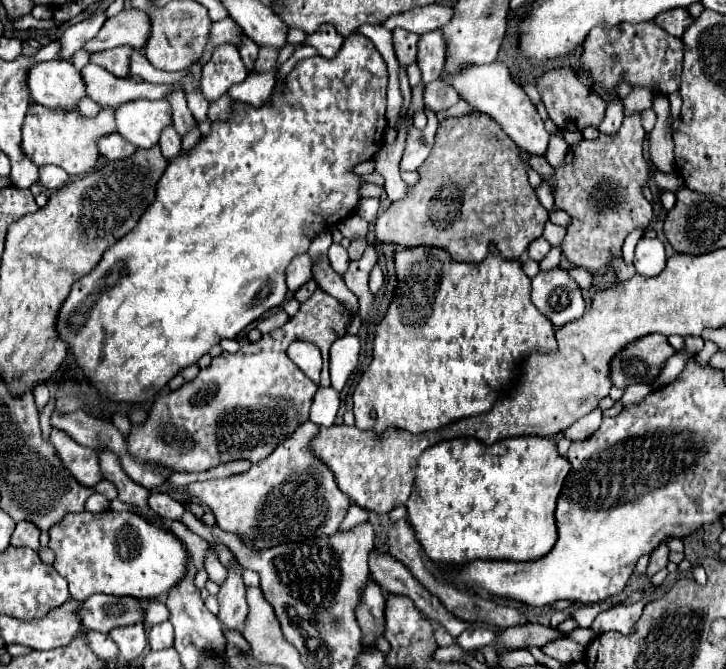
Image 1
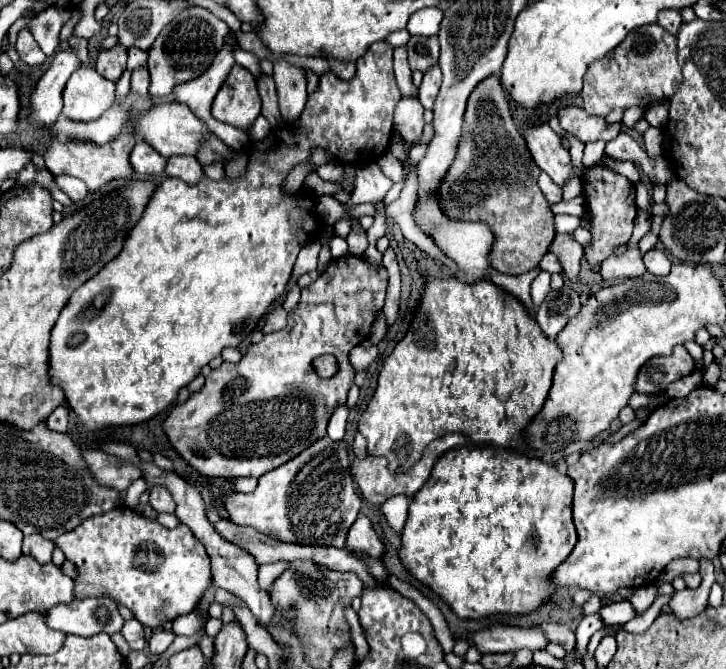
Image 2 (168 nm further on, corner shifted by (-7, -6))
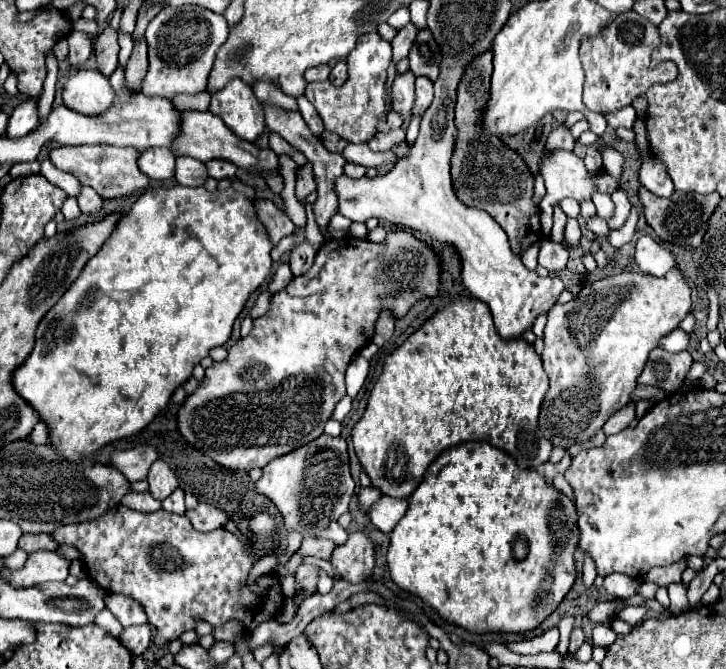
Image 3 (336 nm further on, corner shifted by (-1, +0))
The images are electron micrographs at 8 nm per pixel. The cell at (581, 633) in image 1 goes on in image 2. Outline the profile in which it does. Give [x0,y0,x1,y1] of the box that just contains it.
[540,623,576,651]

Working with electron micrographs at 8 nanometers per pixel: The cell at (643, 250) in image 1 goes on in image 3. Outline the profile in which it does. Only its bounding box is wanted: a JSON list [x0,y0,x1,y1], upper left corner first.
[636,235,674,277]

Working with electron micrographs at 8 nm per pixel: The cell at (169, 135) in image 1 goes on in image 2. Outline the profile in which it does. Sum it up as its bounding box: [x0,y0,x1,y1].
[166,155,204,185]

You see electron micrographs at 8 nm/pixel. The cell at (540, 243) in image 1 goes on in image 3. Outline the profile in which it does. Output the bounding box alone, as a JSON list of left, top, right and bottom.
[538,237,568,273]

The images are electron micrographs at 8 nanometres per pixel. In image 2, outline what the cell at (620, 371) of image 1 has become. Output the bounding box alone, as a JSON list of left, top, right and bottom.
[636,345,694,395]

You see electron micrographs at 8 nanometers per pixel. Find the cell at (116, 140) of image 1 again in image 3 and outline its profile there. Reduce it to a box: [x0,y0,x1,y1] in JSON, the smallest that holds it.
[138,149,174,179]

